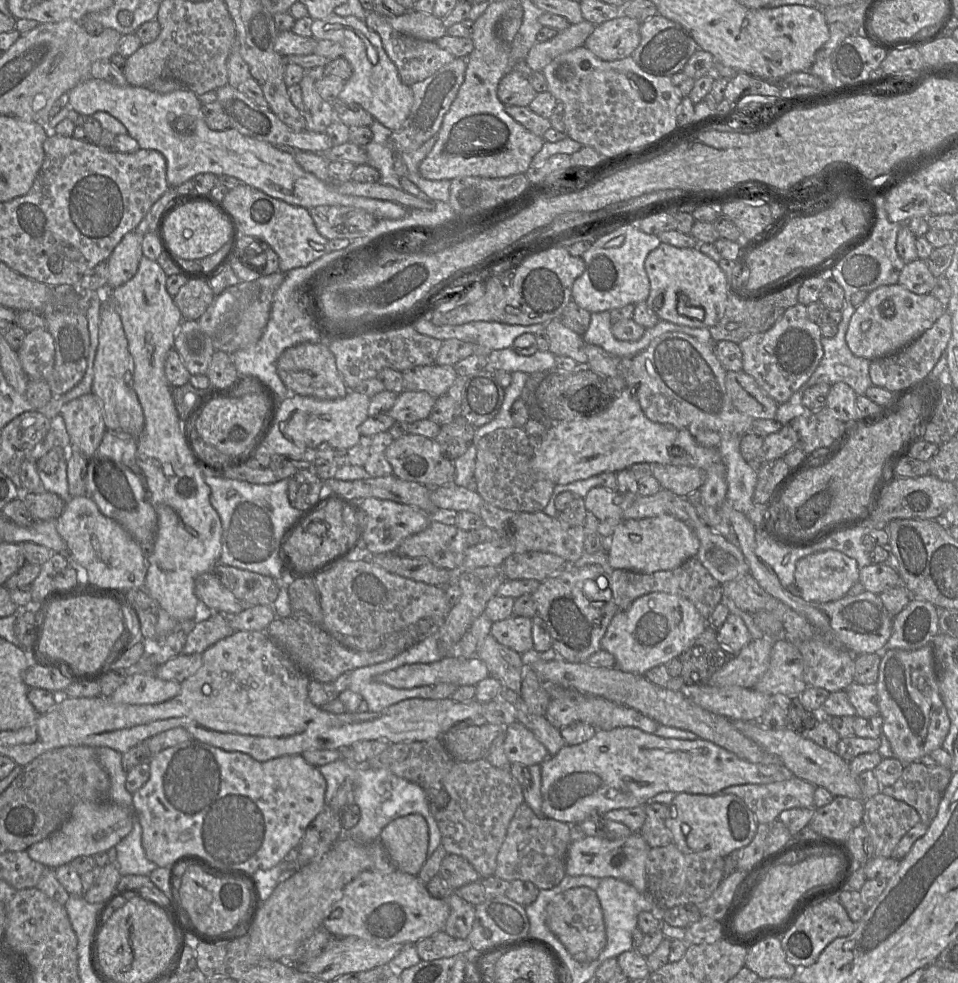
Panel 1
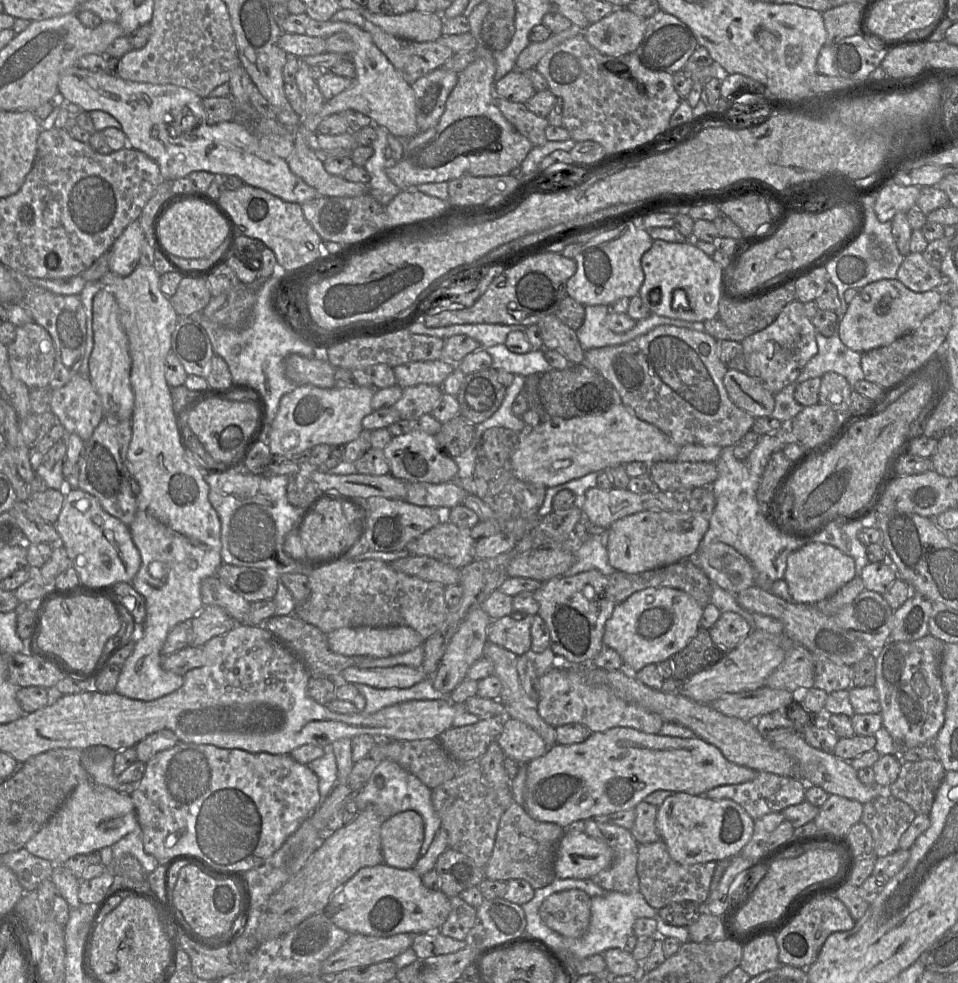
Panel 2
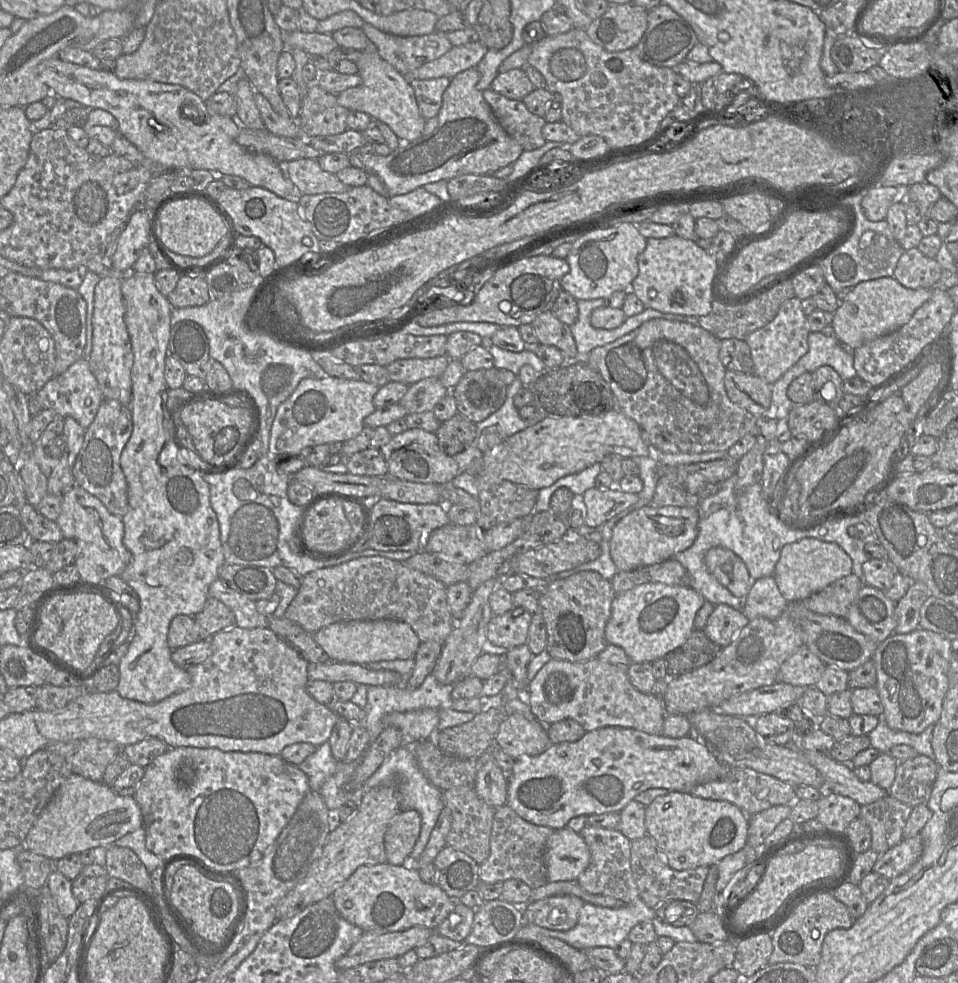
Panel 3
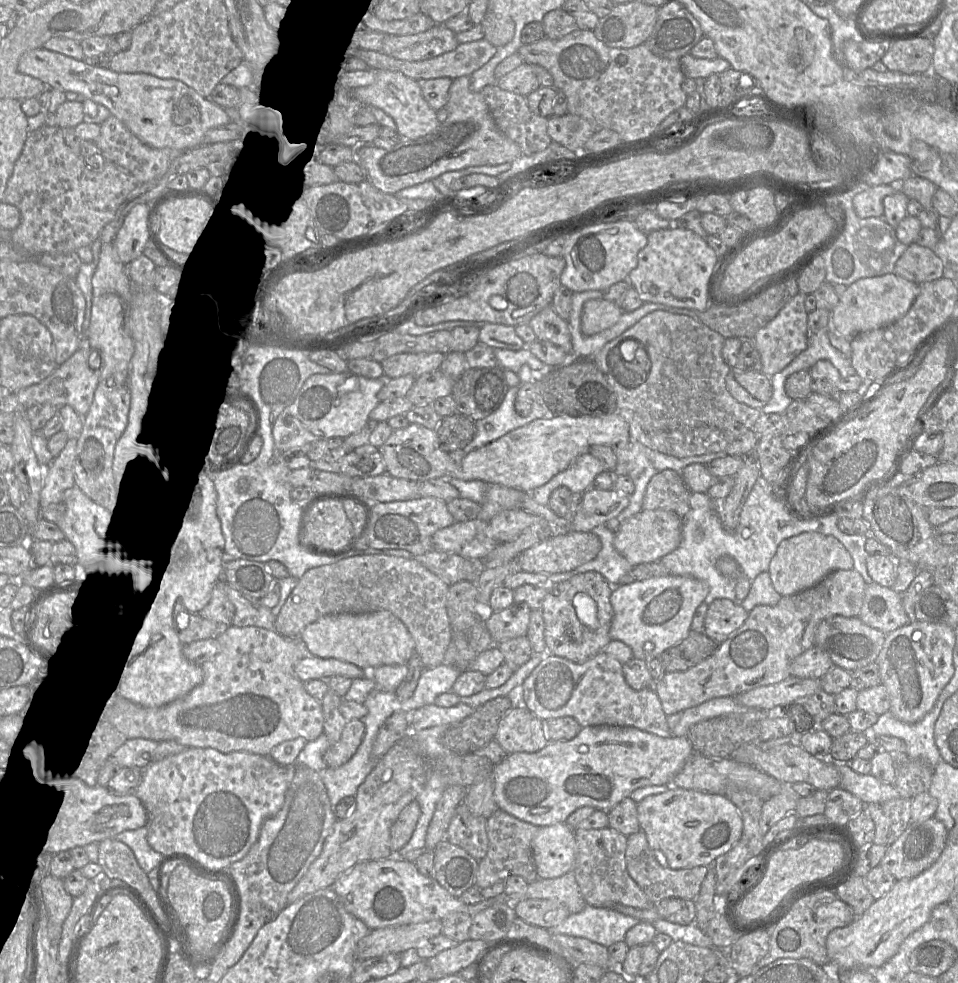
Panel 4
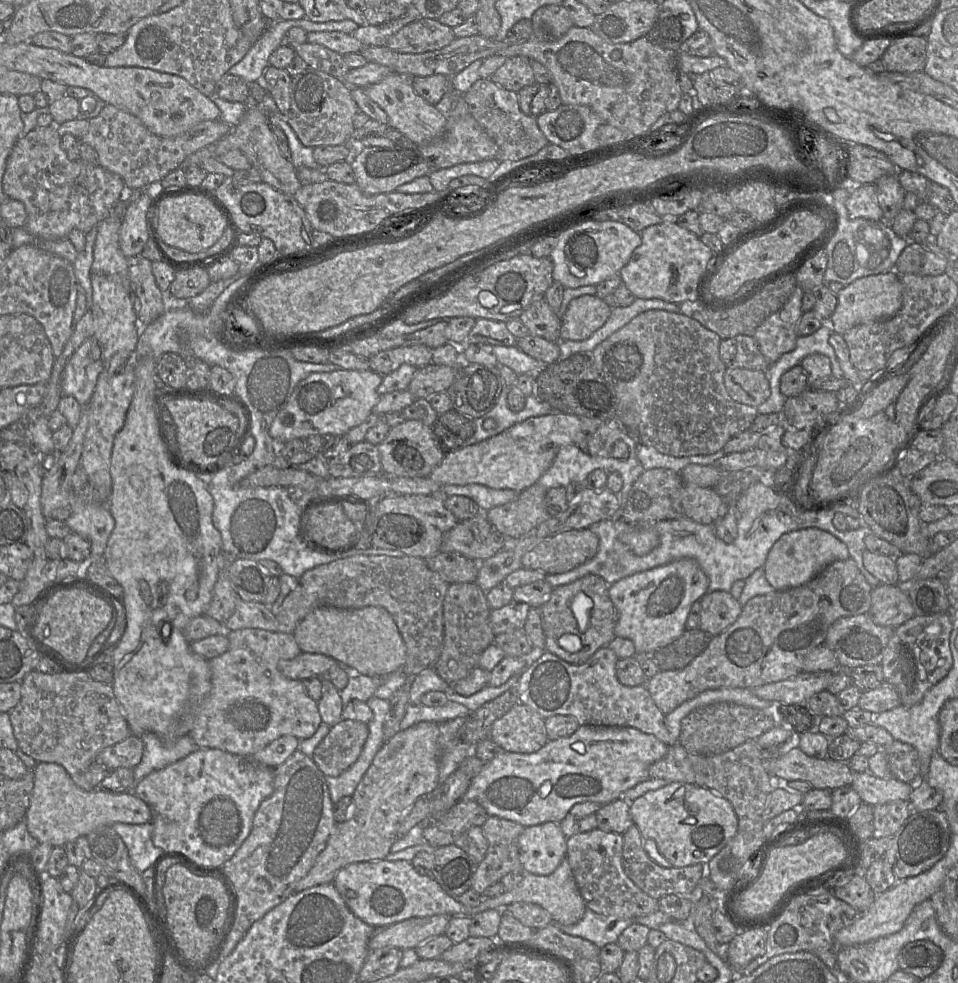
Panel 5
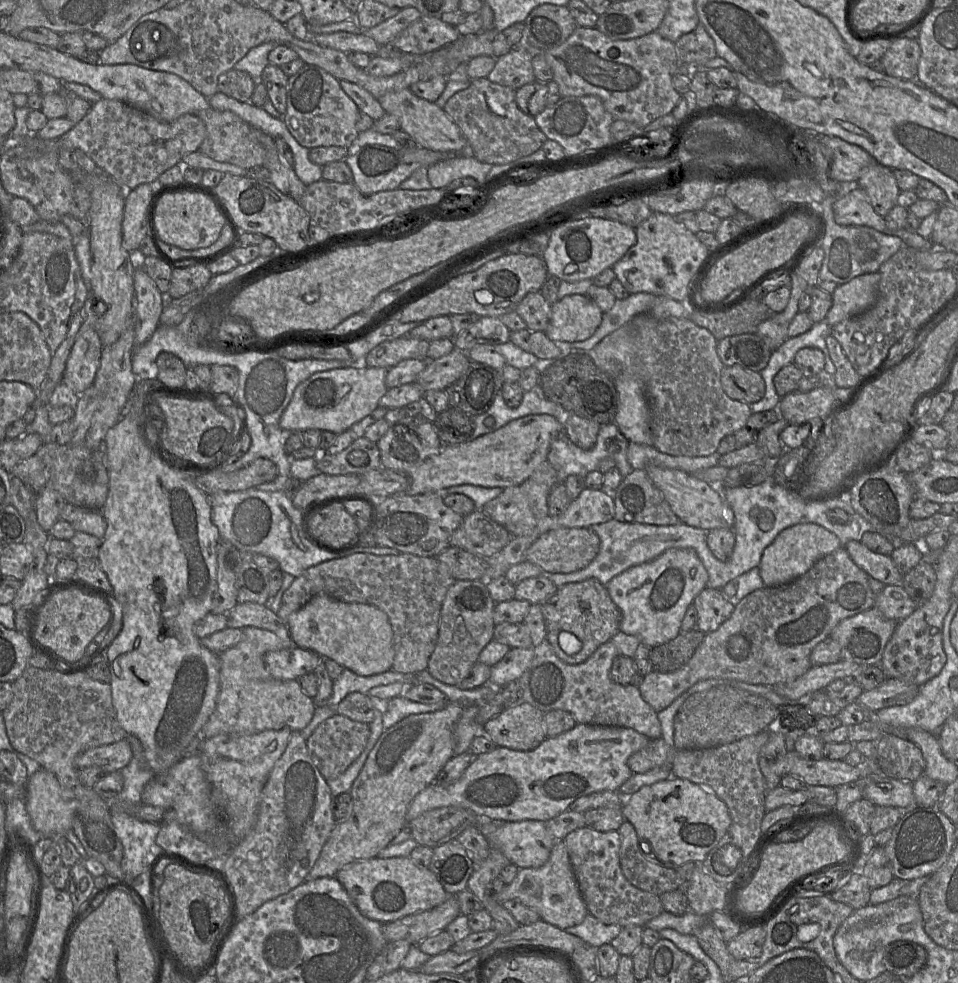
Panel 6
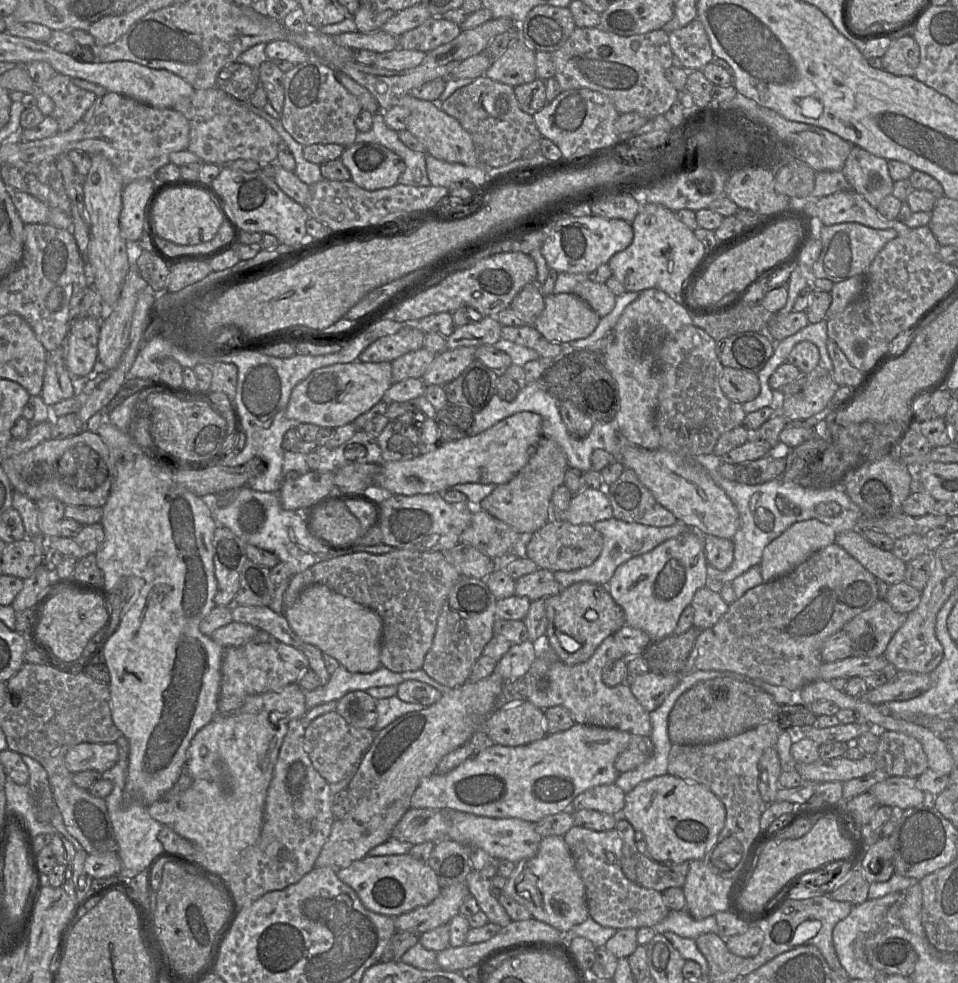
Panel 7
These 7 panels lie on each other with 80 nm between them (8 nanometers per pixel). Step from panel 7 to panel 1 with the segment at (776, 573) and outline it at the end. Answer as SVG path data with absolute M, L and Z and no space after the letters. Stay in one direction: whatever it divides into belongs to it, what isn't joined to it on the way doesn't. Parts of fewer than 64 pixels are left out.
M823 550L809 554L797 561L794 585L806 601L826 603L846 596L849 589L859 581L860 568L855 559L837 550Z

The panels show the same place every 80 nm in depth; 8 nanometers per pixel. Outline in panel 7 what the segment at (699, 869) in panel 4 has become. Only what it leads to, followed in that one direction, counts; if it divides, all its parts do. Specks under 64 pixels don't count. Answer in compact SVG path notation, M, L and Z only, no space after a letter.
M618 817L615 829L620 833L623 846L621 869L635 884L659 892L670 887L683 887L690 861L678 864L659 864L640 853L635 843L635 830L631 823Z

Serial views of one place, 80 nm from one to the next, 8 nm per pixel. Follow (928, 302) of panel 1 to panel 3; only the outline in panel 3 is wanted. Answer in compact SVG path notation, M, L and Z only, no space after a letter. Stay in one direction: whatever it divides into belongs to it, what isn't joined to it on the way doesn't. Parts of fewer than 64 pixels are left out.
M893 276L863 281L840 302L834 312L832 327L838 341L847 349L854 350L878 337L892 333L908 323L915 311L932 295L932 289L909 289Z

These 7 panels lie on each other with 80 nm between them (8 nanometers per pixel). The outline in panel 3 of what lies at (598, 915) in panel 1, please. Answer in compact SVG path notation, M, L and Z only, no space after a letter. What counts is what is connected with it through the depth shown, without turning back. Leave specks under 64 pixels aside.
M555 895L521 906L526 923L556 931L575 927L584 901L574 895Z

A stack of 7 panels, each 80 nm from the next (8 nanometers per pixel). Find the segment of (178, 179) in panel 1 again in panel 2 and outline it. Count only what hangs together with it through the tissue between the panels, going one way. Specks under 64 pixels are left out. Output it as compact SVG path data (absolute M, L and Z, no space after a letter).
M74 66L65 70L59 80L58 84L58 92L61 93L66 103L74 103L78 105L83 111L91 112L94 110L101 110L112 115L120 124L121 130L125 133L128 139L128 146L134 148L135 150L139 150L153 159L159 166L161 176L165 181L174 181L179 178L187 177L191 172L194 171L206 171L213 173L216 176L230 175L239 177L246 185L250 185L253 187L261 188L286 202L293 202L302 204L308 200L314 199L318 197L320 194L307 183L305 183L300 177L296 176L289 168L286 159L283 159L275 154L273 154L268 148L264 148L261 146L259 142L259 138L249 132L245 127L236 123L235 121L227 121L221 122L214 125L209 125L206 122L206 113L203 106L203 101L199 95L197 95L192 90L189 90L185 87L180 87L173 84L151 84L151 83L142 83L142 82L134 82L128 81L120 78L115 73L98 73L92 72L88 69L84 69L78 66Z

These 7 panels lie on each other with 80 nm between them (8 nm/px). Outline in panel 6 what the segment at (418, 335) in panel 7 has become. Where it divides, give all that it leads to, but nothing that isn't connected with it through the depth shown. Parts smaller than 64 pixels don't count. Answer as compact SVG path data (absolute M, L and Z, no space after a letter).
M399 337L384 341L365 356L367 367L389 369L407 359L427 360L429 341L410 337Z

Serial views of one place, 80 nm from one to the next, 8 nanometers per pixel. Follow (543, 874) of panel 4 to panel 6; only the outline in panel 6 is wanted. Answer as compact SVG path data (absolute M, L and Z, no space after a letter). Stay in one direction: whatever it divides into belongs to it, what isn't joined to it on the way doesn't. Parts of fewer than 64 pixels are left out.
M521 820L498 823L495 830L488 834L488 842L490 848L496 848L501 851L509 862L516 865L518 868L538 868L544 865L548 860L556 839L547 830L545 821Z

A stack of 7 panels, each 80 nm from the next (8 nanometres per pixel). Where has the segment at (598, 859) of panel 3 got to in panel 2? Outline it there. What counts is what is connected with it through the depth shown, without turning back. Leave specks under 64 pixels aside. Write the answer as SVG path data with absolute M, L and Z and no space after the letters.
M588 819L584 824L586 835L601 840L614 852L609 868L594 875L591 880L606 891L634 893L639 891L637 874L638 845L630 830Z

